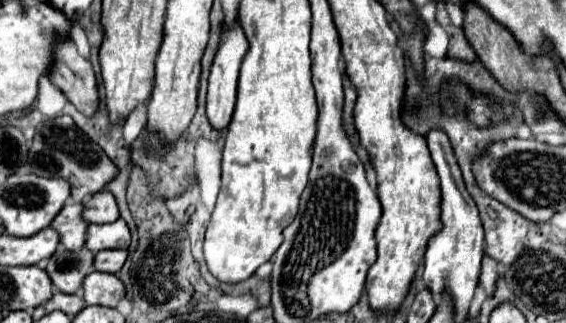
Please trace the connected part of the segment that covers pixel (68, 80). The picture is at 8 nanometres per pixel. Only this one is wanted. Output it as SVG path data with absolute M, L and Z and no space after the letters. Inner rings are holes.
M62 41L56 47L56 63L50 81L68 97L68 101L86 117L94 117L100 105L96 75L72 41Z

